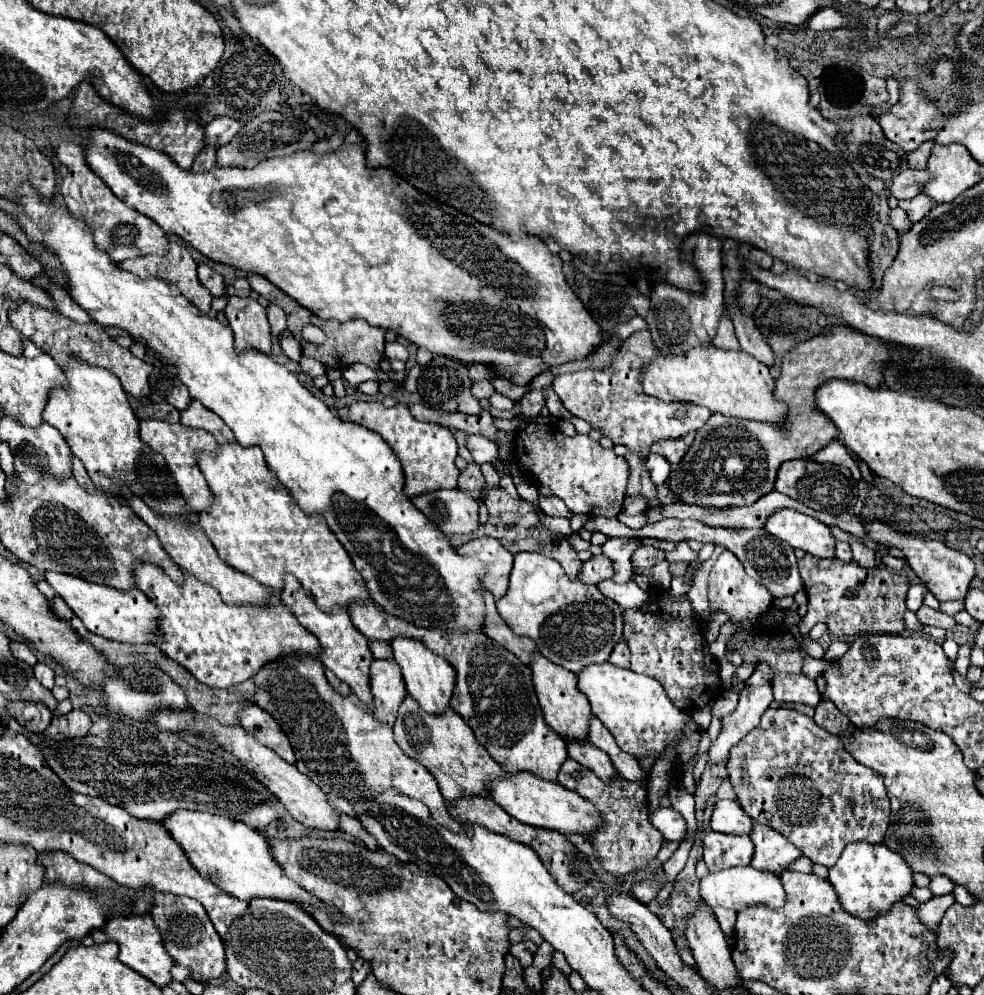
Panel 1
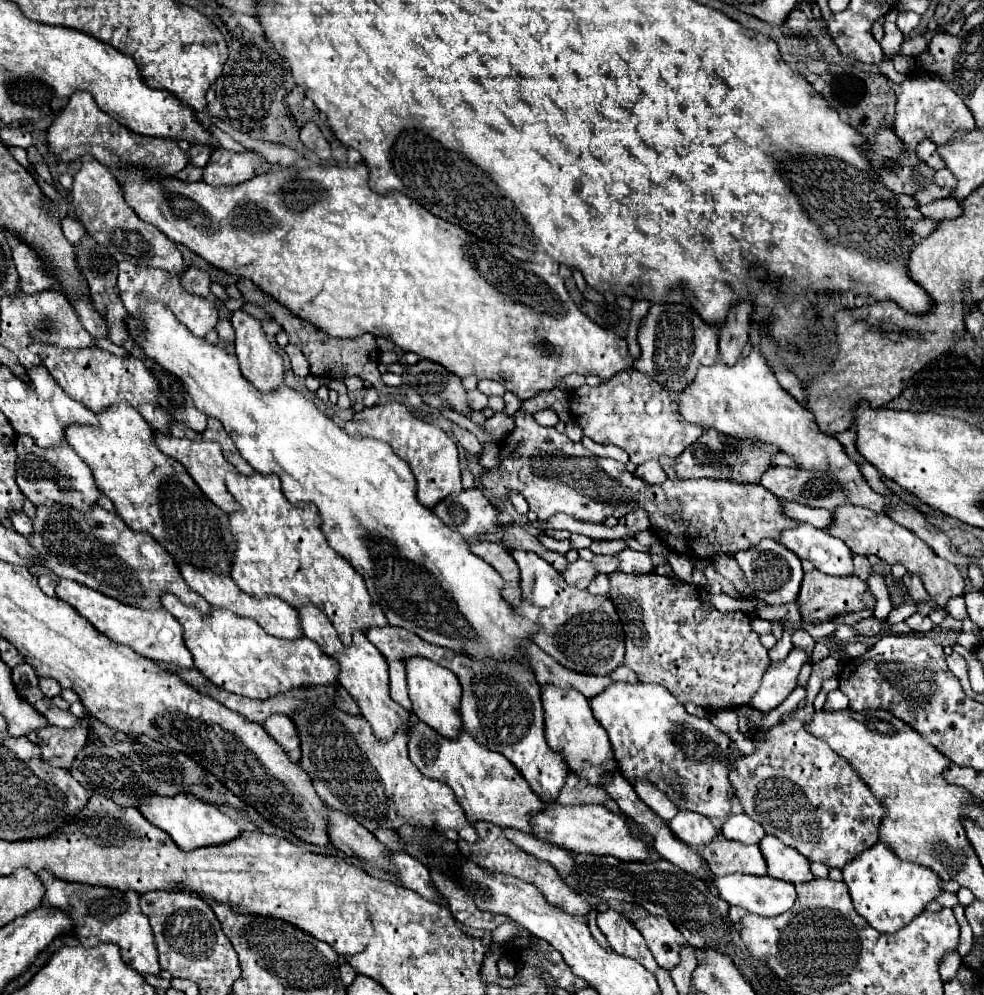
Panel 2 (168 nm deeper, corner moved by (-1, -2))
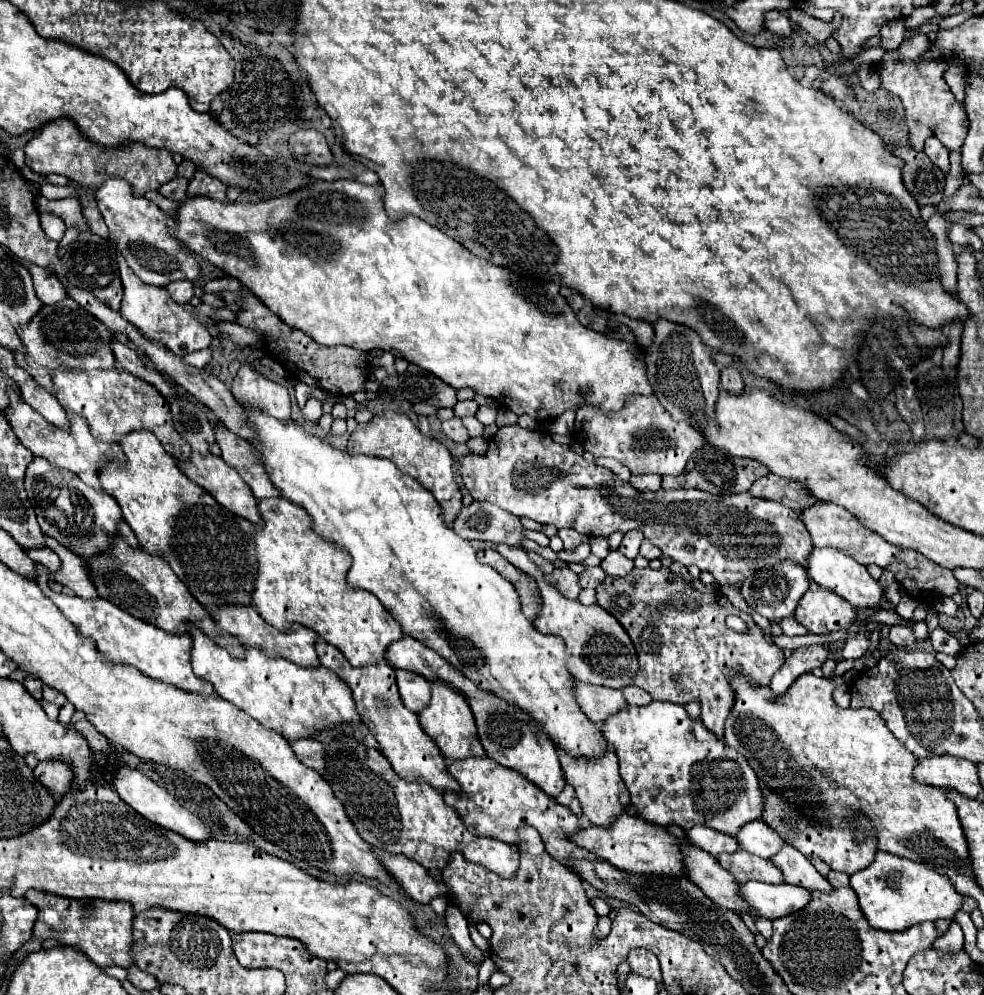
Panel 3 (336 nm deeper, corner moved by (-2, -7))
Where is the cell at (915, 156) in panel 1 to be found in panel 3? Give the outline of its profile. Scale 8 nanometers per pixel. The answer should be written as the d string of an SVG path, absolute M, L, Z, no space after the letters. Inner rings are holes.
M936 137L926 139L926 143L924 143L924 153L932 159L934 165L938 165L944 173L948 173L948 169L950 169L950 163L948 163L950 151L948 151Z

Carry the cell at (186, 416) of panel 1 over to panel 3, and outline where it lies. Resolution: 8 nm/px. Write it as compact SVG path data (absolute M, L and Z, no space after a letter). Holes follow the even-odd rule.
M218 423L214 427L214 437L222 451L222 459L240 473L240 477L250 485L254 497L280 495L270 485L266 471L262 469L262 465L258 465L258 457L254 457L254 449L250 449L250 445L246 445L246 441L242 441L236 433L226 429L222 423Z

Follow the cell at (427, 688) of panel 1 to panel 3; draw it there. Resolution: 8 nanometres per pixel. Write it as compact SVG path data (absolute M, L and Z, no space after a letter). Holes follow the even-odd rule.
M432 681L430 703L418 713L418 719L420 719L422 729L436 741L436 745L440 747L444 757L464 759L468 755L470 757L484 755L482 745L478 741L478 735L476 735L476 725L474 725L474 717L470 713L470 707L468 707L466 699L462 697L462 693L454 691L450 685L442 683L442 681Z

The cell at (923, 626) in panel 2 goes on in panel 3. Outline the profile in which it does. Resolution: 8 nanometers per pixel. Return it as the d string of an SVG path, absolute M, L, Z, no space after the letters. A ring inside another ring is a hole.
M894 625L890 629L890 641L896 645L896 647L914 647L916 643L916 637L914 637L914 631L910 625Z

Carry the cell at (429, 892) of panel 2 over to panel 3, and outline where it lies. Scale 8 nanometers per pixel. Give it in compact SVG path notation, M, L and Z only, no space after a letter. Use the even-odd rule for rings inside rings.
M452 905L446 907L446 923L448 923L448 929L450 929L452 939L456 941L456 945L460 947L460 951L462 951L470 961L478 963L478 961L482 961L482 959L486 957L486 955L472 943L470 933L468 933L468 921L466 921L464 915L462 915L456 907L452 907Z

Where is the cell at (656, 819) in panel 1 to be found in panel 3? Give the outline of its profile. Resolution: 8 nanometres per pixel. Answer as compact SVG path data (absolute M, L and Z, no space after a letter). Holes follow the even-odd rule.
M694 825L686 833L686 837L692 841L692 845L710 853L712 857L718 857L722 853L734 853L738 849L738 841L732 835L718 833L714 829L708 829L706 825Z

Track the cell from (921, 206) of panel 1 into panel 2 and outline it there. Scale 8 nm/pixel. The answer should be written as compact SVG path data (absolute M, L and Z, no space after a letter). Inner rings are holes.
M943 198L943 200L935 200L931 204L925 204L919 208L921 214L925 218L931 220L949 220L949 218L957 218L961 216L961 204L953 198Z

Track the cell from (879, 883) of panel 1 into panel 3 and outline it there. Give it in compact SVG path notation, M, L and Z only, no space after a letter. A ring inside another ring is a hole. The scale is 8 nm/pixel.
M884 851L876 853L870 867L850 877L850 887L856 891L860 909L874 929L882 931L906 931L912 925L936 919L952 919L960 909L962 895L950 885L948 877L926 869L926 865L902 859Z

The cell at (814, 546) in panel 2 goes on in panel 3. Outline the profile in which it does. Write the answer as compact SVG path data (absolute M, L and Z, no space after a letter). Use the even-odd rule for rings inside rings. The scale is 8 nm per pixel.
M814 547L812 553L808 555L808 565L806 565L808 575L824 589L830 589L834 593L838 593L840 597L848 599L854 607L858 609L866 609L866 607L882 607L886 603L886 595L884 589L880 587L878 581L874 581L866 567L860 565L858 561L854 561L850 555L842 553L836 547Z

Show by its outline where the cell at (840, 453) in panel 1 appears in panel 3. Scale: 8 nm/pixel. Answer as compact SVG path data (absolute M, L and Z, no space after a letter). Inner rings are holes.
M706 443L702 449L698 449L698 453L694 453L694 457L690 457L690 461L686 465L686 471L682 475L662 477L662 487L664 489L694 487L694 489L702 489L702 491L708 491L708 493L714 493L714 495L732 495L732 493L748 491L758 477L764 477L768 473L770 473L770 469L764 467L756 459L734 457L734 455L726 453L726 449L718 449L718 447L712 447L712 445Z

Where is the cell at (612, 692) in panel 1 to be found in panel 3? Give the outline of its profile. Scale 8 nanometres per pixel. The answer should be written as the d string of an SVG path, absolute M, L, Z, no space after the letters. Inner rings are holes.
M652 701L642 707L626 705L604 721L602 735L608 745L614 747L620 759L620 775L630 791L632 805L636 805L638 813L646 821L662 827L674 823L686 831L694 825L708 825L720 833L736 835L744 823L760 819L762 793L756 773L736 749L724 745L724 741L708 731L700 721L692 719L684 705L670 701Z

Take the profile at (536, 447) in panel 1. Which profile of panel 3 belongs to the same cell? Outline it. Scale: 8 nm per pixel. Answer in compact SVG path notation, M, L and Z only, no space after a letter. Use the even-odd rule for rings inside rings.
M518 423L504 425L490 439L486 455L466 455L458 467L464 487L474 499L484 499L498 505L516 517L530 517L542 525L572 527L584 535L612 535L614 531L640 529L644 537L660 547L660 551L682 563L684 567L696 565L700 571L710 571L718 585L740 587L744 577L780 559L790 559L806 565L806 553L812 549L810 533L796 511L778 503L752 497L748 491L736 495L712 495L698 489L676 491L636 491L630 483L620 481L610 469L586 461L568 445L558 445L546 431L522 429Z

